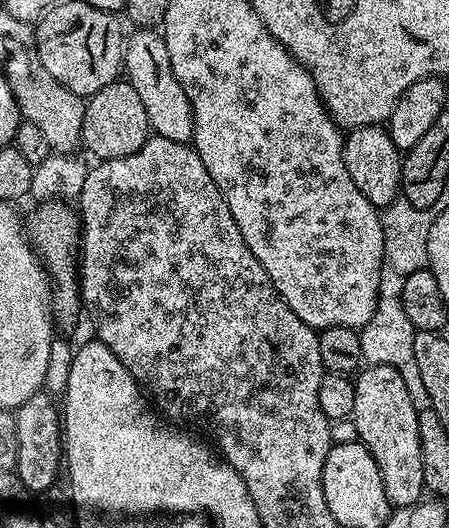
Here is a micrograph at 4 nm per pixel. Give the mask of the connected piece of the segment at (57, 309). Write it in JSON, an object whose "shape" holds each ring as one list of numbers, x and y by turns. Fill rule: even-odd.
{"shape":[[41,201,37,208,30,213,29,219,24,220,23,226,27,232,27,238,38,260,45,266,49,274,51,284,51,318,58,328,69,327,80,315,83,315,81,302,81,281,79,278,79,252,81,249,81,221,76,210,68,207,65,201]]}

